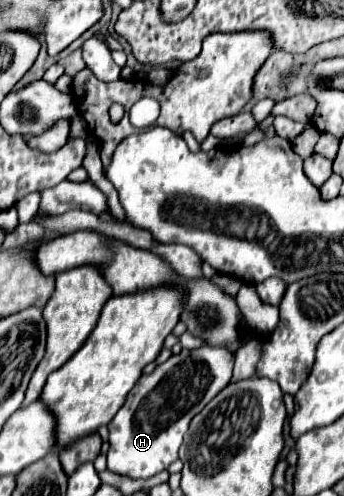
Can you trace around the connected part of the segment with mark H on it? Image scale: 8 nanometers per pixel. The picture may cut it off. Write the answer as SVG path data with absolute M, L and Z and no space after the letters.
M200 347L182 349L180 353L170 355L170 359L158 365L150 375L140 377L120 407L120 413L116 413L108 425L108 469L132 479L148 479L178 461L178 449L192 417L230 383L232 367L232 351Z

